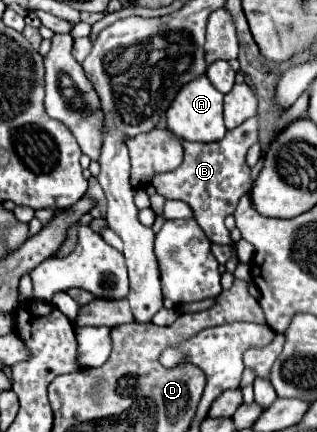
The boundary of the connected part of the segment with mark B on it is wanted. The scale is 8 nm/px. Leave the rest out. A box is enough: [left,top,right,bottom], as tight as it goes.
[150,117,258,245]

